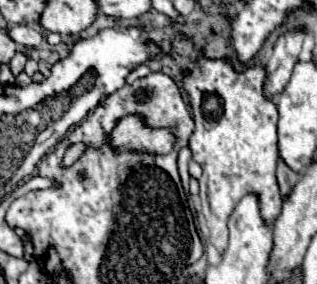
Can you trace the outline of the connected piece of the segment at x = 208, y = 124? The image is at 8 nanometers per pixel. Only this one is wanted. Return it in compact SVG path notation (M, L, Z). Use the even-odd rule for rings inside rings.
M199 57L195 61L195 69L185 75L185 89L191 97L193 107L193 121L195 131L189 139L189 149L193 151L193 159L201 165L203 175L199 177L201 187L201 207L203 215L209 227L209 241L215 245L219 253L227 247L227 219L233 213L235 205L245 195L257 195L259 199L259 211L265 219L265 225L273 225L277 215L281 213L281 195L275 179L275 169L279 161L277 151L277 107L273 101L269 101L263 95L263 83L265 83L265 69L259 65L247 67L243 73L235 73L235 69L229 65L229 61L213 61Z

